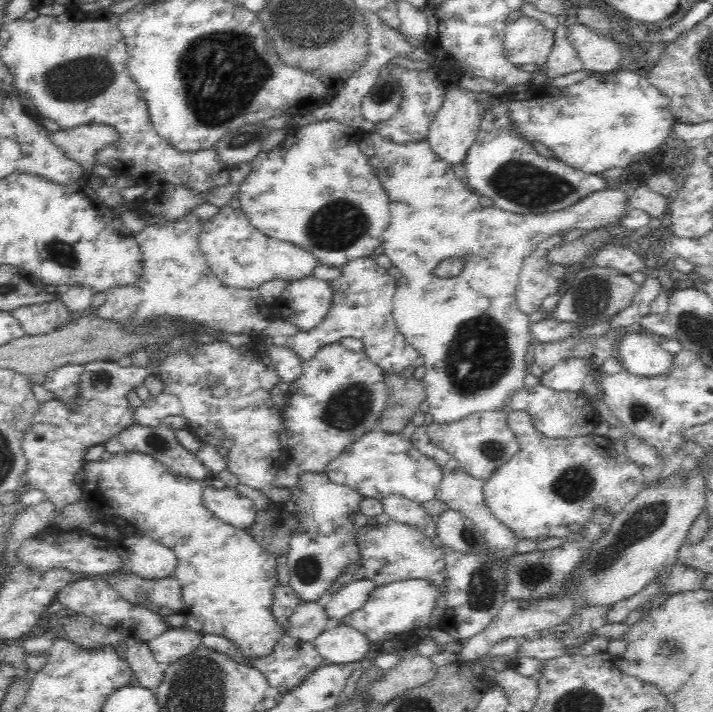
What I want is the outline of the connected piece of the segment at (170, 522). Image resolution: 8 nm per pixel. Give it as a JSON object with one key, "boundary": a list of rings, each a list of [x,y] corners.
{"boundary":[[[116,451],[99,460],[84,460],[81,471],[84,473],[82,483],[92,482],[100,502],[108,508],[100,513],[103,520],[116,525],[121,537],[148,535],[174,551],[176,566],[173,576],[182,585],[180,613],[185,618],[184,628],[202,635],[224,636],[246,658],[268,656],[278,640],[286,637],[272,612],[274,588],[278,585],[279,575],[276,557],[244,529],[226,525],[207,511],[201,498],[208,480],[192,480],[170,474],[153,456],[138,451]]]}

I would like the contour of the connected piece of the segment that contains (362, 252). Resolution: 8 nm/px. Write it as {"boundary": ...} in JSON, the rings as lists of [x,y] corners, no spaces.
{"boundary":[[[320,120],[298,129],[298,137],[290,147],[279,145],[268,152],[259,152],[251,160],[251,173],[238,190],[240,208],[249,221],[266,236],[307,250],[318,265],[341,268],[355,258],[372,256],[388,226],[390,212],[384,189],[376,181],[375,168],[359,148],[363,132],[360,127],[336,120]]]}

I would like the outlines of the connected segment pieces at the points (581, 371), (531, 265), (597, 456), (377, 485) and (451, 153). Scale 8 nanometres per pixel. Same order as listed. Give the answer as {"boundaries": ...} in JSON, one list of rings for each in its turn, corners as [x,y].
{"boundaries":[[[[582,358],[567,359],[550,372],[544,373],[539,381],[560,392],[579,392],[590,370],[591,366]]],[[[544,241],[524,260],[515,292],[516,305],[522,315],[529,317],[539,312],[544,300],[559,292],[560,282],[550,276],[550,264],[546,260],[546,251],[550,249],[550,244]]],[[[512,411],[507,427],[518,441],[518,452],[499,466],[483,486],[483,499],[491,513],[514,531],[516,537],[542,540],[546,537],[568,537],[576,533],[589,519],[594,507],[606,505],[616,514],[644,487],[646,480],[626,454],[618,453],[608,438],[589,435],[572,439],[548,439],[538,433],[530,413]]],[[[410,421],[398,433],[386,433],[379,428],[370,430],[359,440],[345,448],[338,458],[335,458],[323,472],[332,484],[340,484],[354,489],[363,498],[384,500],[390,496],[401,496],[418,504],[433,500],[438,492],[442,478],[441,468],[416,450],[410,442],[417,426]]],[[[460,87],[446,90],[446,100],[442,109],[438,112],[436,119],[431,122],[425,137],[433,149],[438,160],[445,162],[448,166],[463,164],[468,156],[472,144],[474,144],[479,131],[479,124],[484,117],[486,106],[475,101],[475,92]]]]}

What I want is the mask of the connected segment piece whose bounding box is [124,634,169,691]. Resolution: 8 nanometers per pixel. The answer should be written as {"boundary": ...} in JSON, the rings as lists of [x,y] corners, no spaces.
{"boundary":[[[134,634],[128,636],[124,657],[132,665],[136,684],[153,691],[160,686],[169,665],[156,661],[147,640],[135,637]]]}

